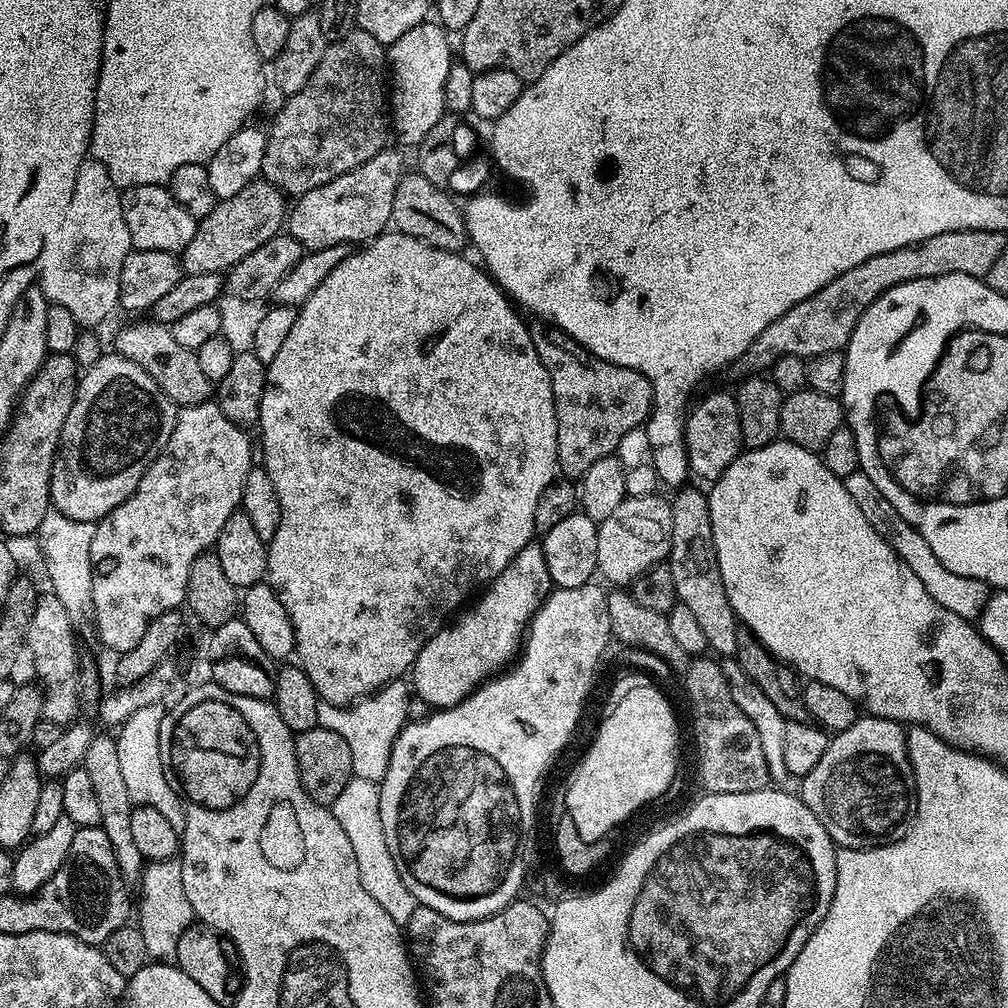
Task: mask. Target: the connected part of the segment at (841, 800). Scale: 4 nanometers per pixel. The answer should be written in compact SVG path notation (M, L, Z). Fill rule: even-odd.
M861 715L846 730L835 733L826 746L818 766L799 781L798 795L805 806L826 826L832 843L840 848L878 848L908 832L916 814L916 779L910 766L906 728L898 720Z

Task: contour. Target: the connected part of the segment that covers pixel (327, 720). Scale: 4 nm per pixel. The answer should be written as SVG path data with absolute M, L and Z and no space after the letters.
M401 678L382 685L377 692L372 693L371 696L365 696L364 699L356 701L355 704L337 706L321 702L318 706L319 727L334 730L334 734L339 734L346 741L346 746L350 746L353 777L366 778L377 782L384 779L386 766L390 764L390 750L394 748L394 742L400 731L403 730L404 725L409 723L410 720L410 715L408 716L408 692L410 696L409 681Z

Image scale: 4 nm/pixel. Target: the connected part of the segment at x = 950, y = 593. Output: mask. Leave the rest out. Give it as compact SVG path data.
M859 471L846 476L844 485L854 502L857 503L858 510L865 515L866 522L874 527L883 540L902 558L906 566L909 566L914 576L929 591L930 598L933 598L934 602L938 602L946 610L955 612L966 621L972 622L979 619L992 593L988 584L978 579L966 578L964 575L954 575L952 571L947 570L946 566L939 562L934 552L930 550L930 544L925 538L918 534L916 528L911 527L905 519L902 519L901 515L894 510L894 506L887 502L882 492L874 486L874 482L864 472Z

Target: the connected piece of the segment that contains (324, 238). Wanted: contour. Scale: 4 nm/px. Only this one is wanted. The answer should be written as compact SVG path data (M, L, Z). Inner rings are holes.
M386 146L374 158L362 162L354 170L326 182L322 186L314 186L314 190L301 192L295 197L296 205L291 205L286 216L287 235L298 238L305 250L322 250L326 246L360 246L369 240L376 239L381 232L389 227L394 210L394 194L398 190L398 182L404 177L406 165L392 146Z

